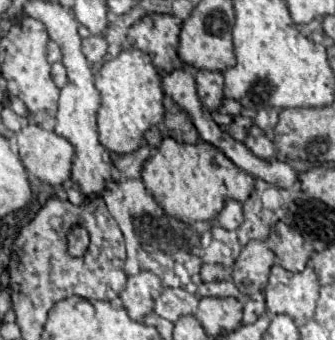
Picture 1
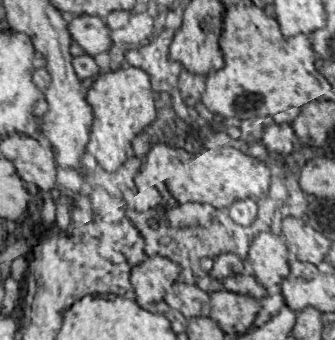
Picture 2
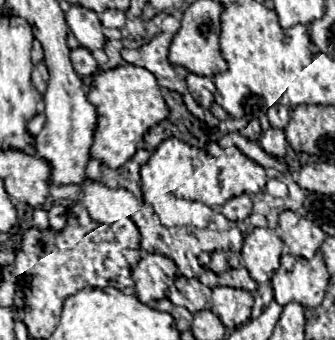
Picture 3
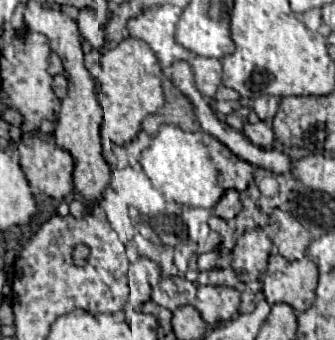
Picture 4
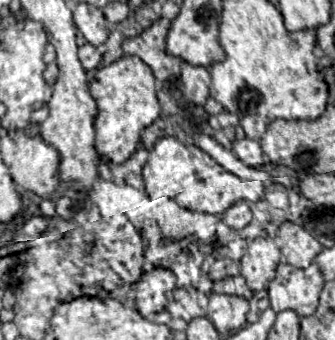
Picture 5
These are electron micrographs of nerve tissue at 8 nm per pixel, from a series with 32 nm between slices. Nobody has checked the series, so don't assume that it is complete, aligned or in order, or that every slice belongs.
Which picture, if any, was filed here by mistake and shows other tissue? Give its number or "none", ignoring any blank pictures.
none

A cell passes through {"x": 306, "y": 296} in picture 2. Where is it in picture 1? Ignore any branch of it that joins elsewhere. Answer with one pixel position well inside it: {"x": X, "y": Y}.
{"x": 297, "y": 294}

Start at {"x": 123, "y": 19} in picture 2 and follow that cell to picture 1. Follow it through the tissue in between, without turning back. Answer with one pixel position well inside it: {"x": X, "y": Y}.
{"x": 120, "y": 4}

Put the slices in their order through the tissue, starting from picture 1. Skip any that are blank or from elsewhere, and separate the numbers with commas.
1, 4, 5, 3, 2

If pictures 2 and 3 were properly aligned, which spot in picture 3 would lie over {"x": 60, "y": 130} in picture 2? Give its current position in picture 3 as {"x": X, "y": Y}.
{"x": 58, "y": 141}

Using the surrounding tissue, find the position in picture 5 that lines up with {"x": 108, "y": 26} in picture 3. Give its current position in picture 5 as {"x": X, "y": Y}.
{"x": 112, "y": 22}

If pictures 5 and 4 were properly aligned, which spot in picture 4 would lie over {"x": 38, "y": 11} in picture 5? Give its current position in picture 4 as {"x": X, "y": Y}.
{"x": 41, "y": 25}

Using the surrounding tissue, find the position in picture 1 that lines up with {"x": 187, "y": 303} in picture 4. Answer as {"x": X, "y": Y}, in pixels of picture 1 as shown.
{"x": 189, "y": 315}

